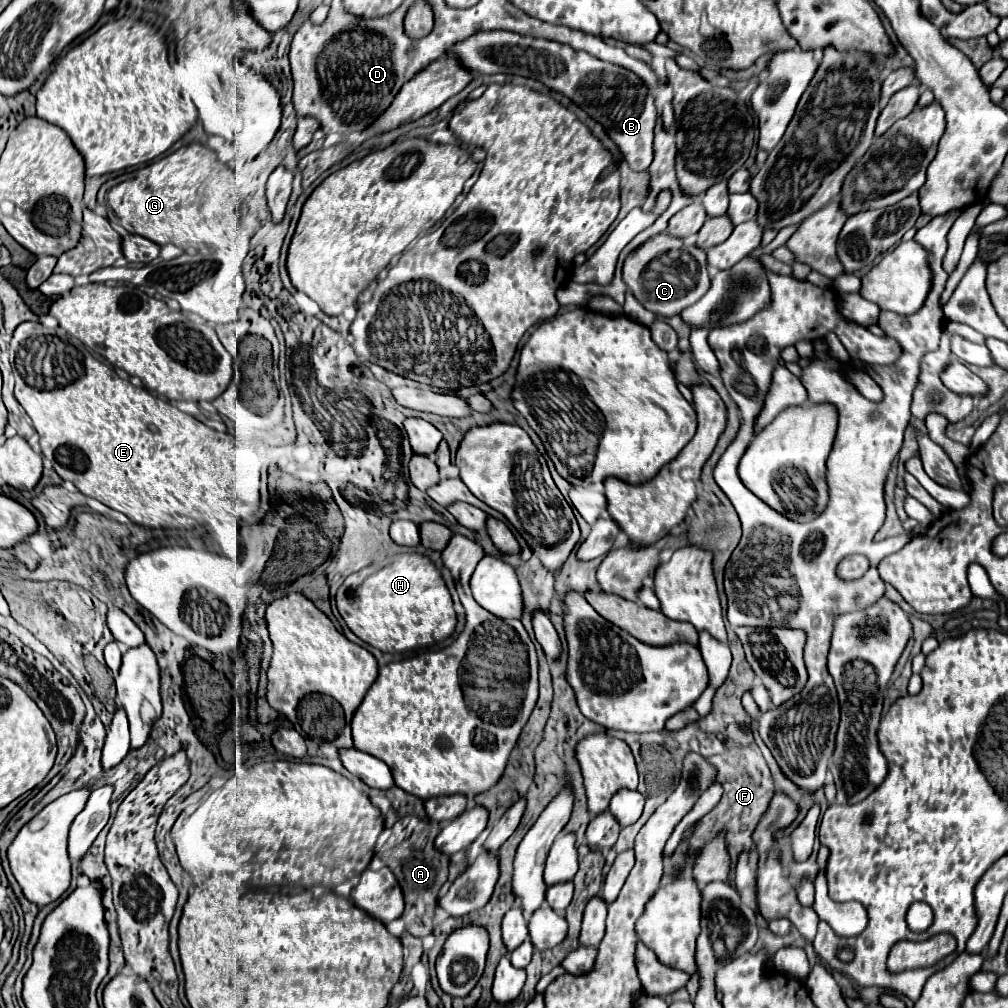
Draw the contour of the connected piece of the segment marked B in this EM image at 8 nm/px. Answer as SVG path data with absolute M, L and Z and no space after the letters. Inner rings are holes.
M512 32L474 34L468 40L456 44L450 52L454 52L466 68L472 68L476 72L518 74L538 80L546 88L568 96L588 116L592 116L606 128L608 136L614 140L622 158L632 170L644 172L650 166L654 156L652 140L658 112L654 106L654 96L644 86L644 82L630 70L610 62L602 62L586 52L576 52L570 46L552 40L528 38Z

